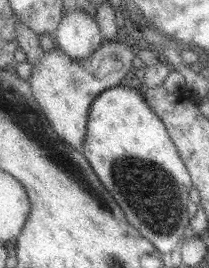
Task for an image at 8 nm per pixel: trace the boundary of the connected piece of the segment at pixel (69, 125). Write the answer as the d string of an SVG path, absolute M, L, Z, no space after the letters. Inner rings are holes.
M116 39L107 40L91 57L83 61L73 59L56 46L51 51L45 51L43 59L34 64L33 76L29 81L37 101L62 140L78 151L83 149L88 137L93 102L101 93L119 86L121 80L129 74L140 74L133 68L135 56L131 46Z

